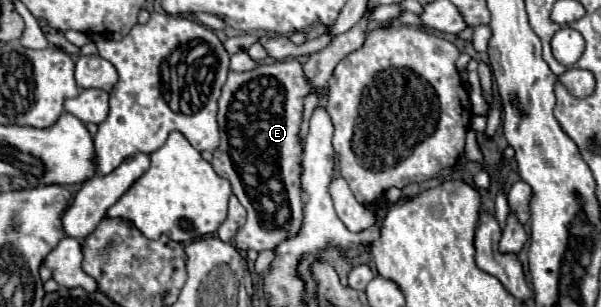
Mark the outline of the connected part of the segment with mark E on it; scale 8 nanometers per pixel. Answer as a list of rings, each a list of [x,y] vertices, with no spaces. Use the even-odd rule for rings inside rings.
[[[295,58],[281,60],[275,64],[261,64],[247,72],[229,70],[229,78],[223,86],[219,98],[219,134],[221,144],[213,152],[213,170],[227,178],[233,194],[239,198],[247,210],[247,222],[235,234],[235,248],[239,250],[275,250],[283,238],[291,238],[301,228],[303,218],[303,200],[299,190],[301,158],[303,148],[299,140],[299,128],[303,122],[303,100],[305,96],[315,94],[317,98],[327,94],[327,88],[313,88],[309,78],[303,72],[303,64]]]

